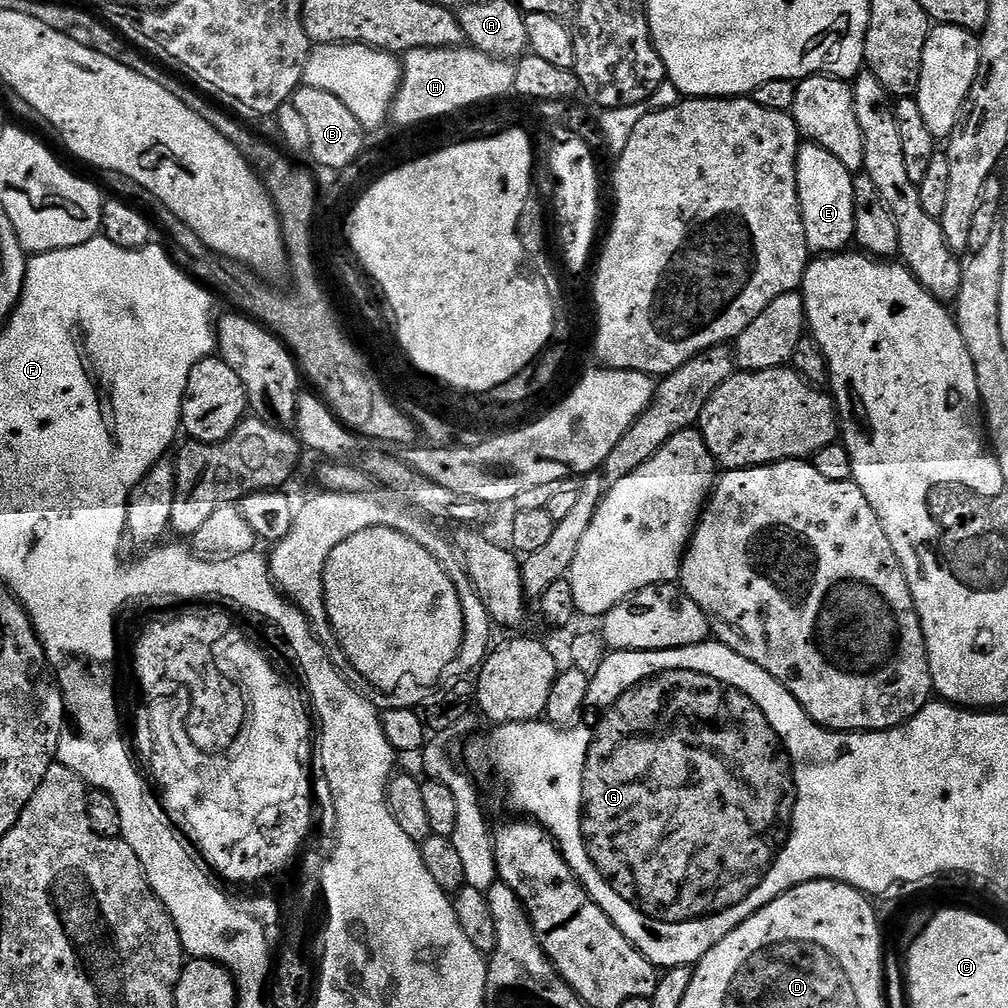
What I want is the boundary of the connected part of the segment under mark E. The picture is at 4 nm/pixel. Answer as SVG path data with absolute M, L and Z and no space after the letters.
M811 142L800 145L796 159L798 202L802 226L806 230L809 253L839 254L853 243L854 234L854 176L822 146Z

